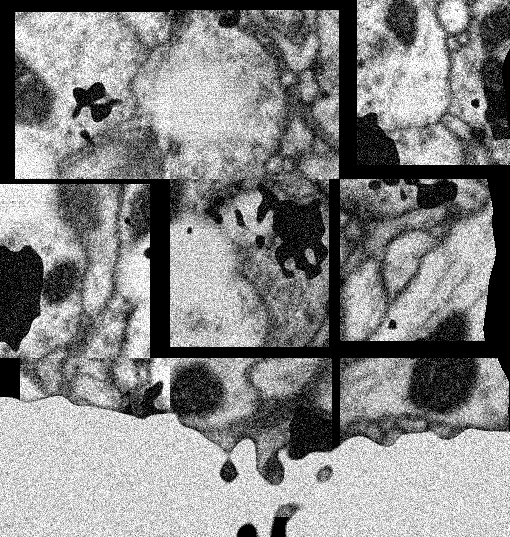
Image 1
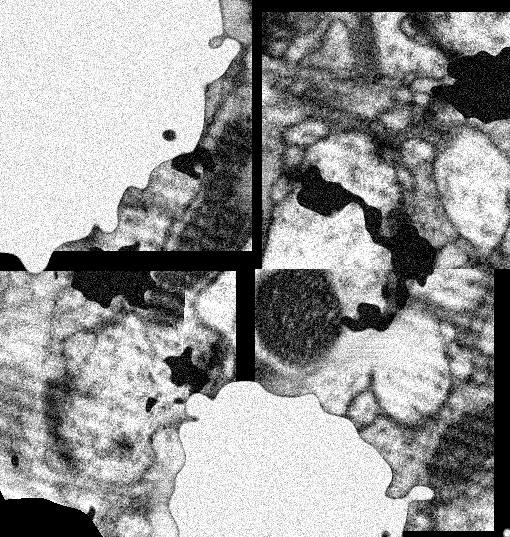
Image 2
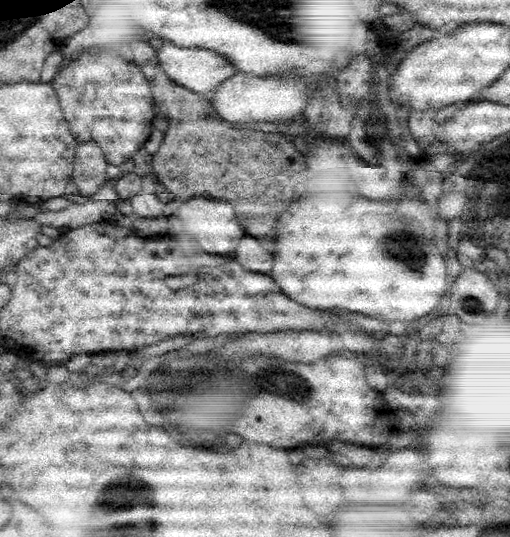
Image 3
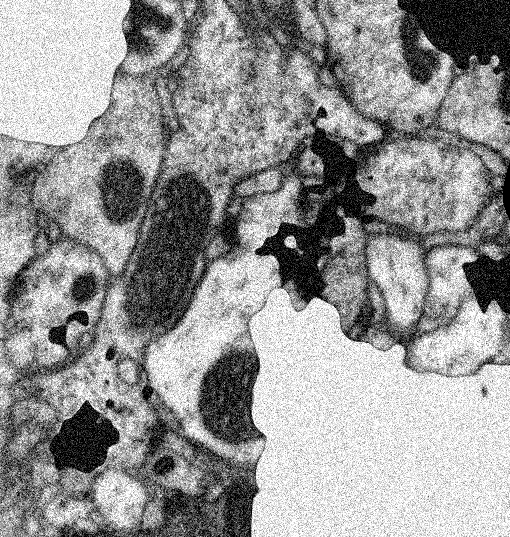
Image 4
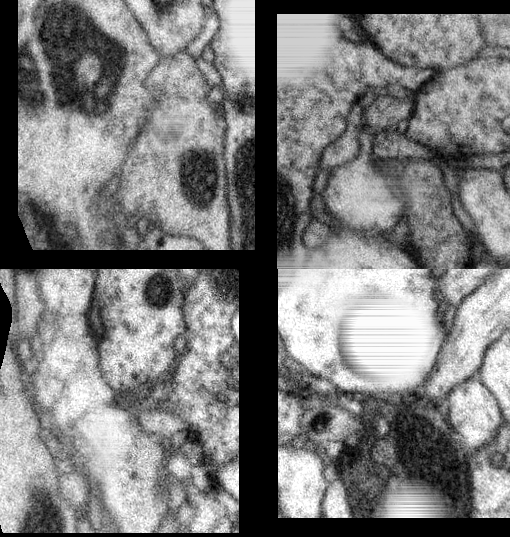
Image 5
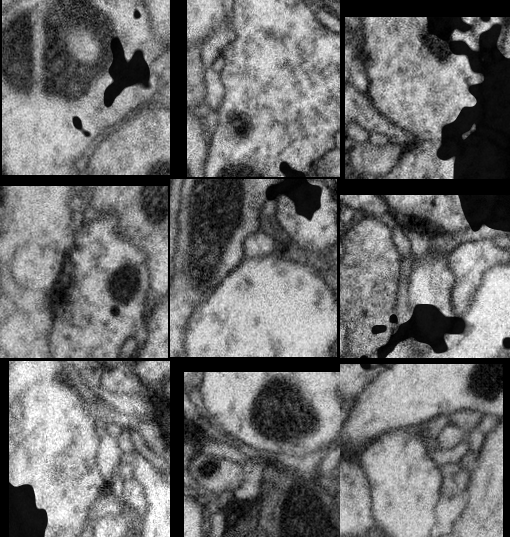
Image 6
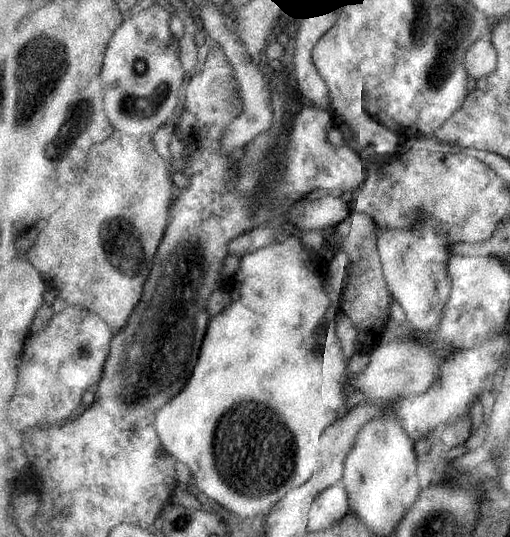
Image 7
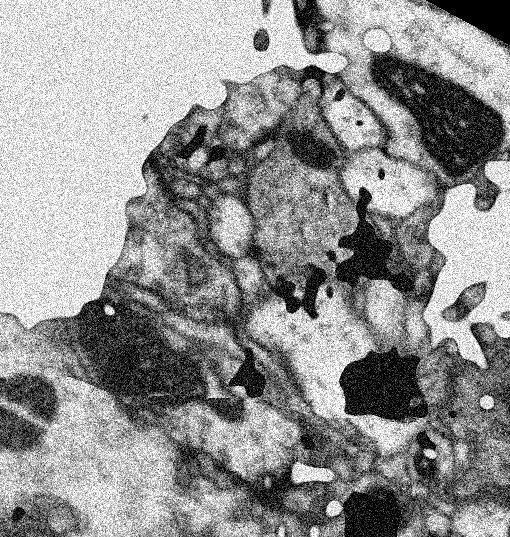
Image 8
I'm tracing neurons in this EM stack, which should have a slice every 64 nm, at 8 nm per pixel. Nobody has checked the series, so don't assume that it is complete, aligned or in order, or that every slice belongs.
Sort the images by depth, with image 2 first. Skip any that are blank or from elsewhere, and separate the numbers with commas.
2, 7, 4, 5, 6, 1, 3, 8

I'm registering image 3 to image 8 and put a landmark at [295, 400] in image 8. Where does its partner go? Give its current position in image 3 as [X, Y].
[371, 322]

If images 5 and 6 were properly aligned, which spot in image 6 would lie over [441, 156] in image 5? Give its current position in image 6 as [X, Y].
[400, 216]

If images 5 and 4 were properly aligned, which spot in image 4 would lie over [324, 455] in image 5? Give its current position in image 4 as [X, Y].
[149, 497]

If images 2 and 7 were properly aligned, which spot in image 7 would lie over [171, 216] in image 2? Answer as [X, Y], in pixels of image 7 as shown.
[110, 329]

